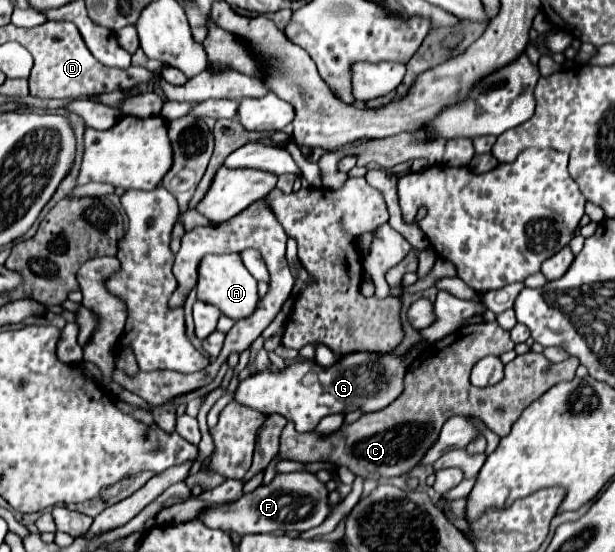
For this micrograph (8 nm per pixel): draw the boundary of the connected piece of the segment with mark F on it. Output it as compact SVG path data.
M279 473L269 485L257 487L253 493L243 495L229 505L211 505L199 519L213 529L235 531L239 535L247 533L273 533L273 531L307 531L317 527L329 515L327 487L313 473Z

